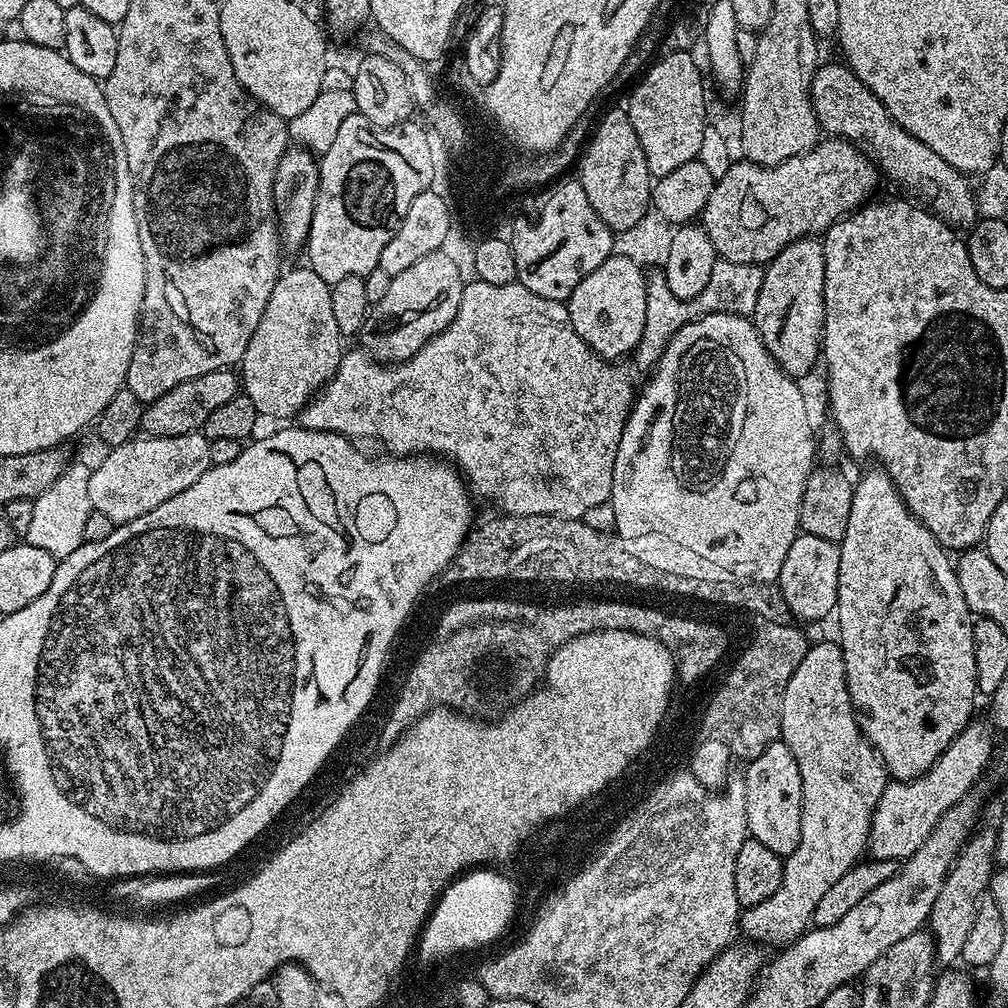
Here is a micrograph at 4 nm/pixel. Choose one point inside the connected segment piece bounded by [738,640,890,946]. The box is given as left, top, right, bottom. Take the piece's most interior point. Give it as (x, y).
(843, 779)

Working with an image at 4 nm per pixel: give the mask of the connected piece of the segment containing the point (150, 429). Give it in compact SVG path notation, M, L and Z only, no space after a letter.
M232 368L210 370L210 374L190 378L190 382L182 382L162 398L145 404L139 431L146 436L177 436L199 432L214 410L220 409L225 402L230 402L230 398L241 395L241 392L241 377Z

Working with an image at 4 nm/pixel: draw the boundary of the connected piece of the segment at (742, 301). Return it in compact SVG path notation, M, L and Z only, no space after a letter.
M719 259L712 268L708 284L702 292L691 300L680 300L668 288L663 271L656 270L646 278L646 325L643 327L643 338L633 353L634 366L640 372L649 373L655 369L661 360L670 338L692 320L711 313L734 313L738 316L749 317L757 305L758 292L764 277L761 265L730 263L729 260Z

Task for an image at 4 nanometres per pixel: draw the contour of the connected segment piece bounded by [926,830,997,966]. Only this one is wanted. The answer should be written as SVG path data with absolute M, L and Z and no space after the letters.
M972 832L970 839L960 849L952 867L948 870L946 882L942 882L942 890L934 902L934 910L930 910L927 931L932 934L936 943L936 959L941 965L952 966L960 960L962 946L966 946L966 937L970 934L970 926L974 926L974 918L978 918L980 901L989 891L996 863L996 833Z

